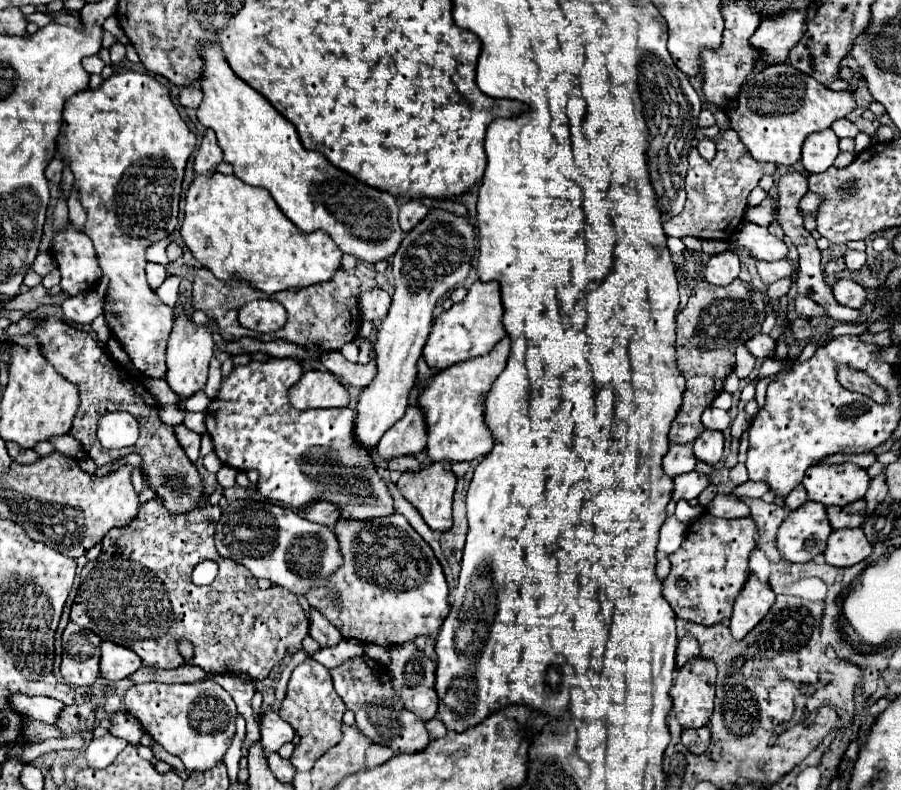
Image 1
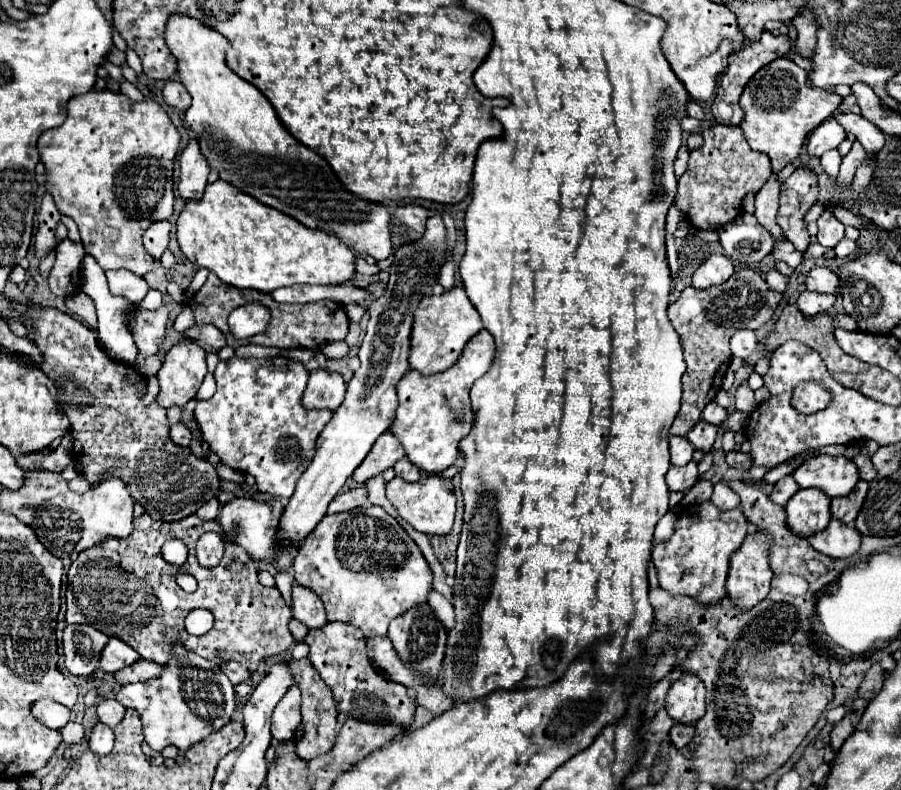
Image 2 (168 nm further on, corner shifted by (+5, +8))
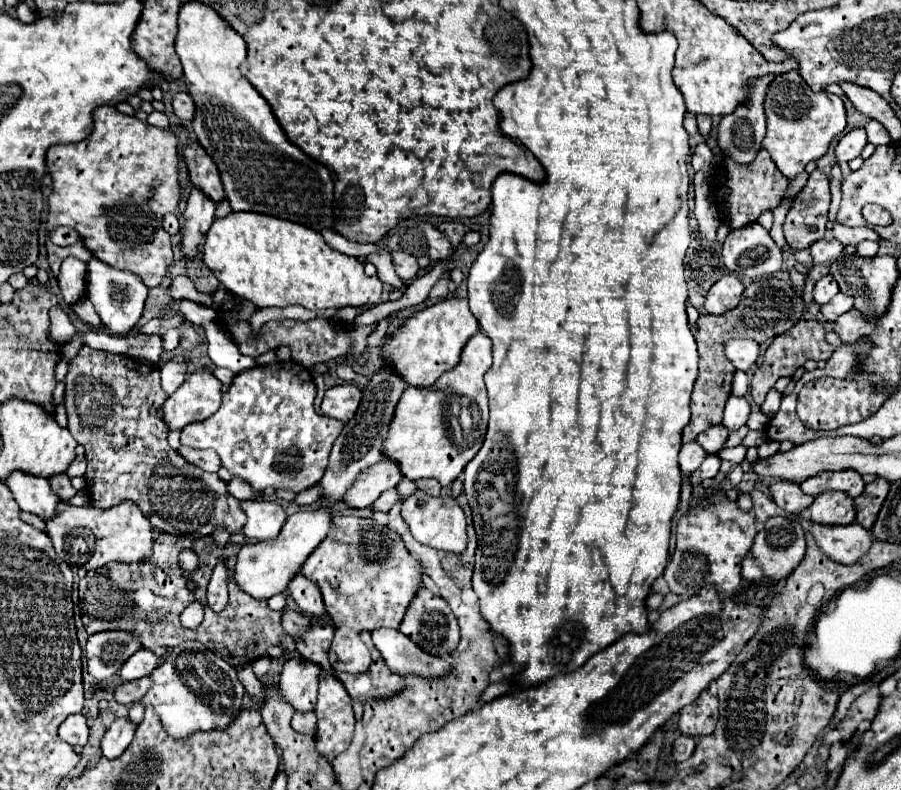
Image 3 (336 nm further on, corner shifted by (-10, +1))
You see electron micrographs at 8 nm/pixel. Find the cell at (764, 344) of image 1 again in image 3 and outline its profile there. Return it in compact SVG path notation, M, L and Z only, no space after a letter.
M730 339L726 343L726 357L740 371L750 371L756 367L760 357L760 345L754 339Z

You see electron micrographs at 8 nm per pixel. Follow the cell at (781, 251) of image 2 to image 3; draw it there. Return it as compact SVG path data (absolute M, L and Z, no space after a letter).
M820 239L820 241L812 243L812 247L810 247L812 261L814 261L814 265L832 263L832 261L836 261L838 257L842 257L842 249L844 249L844 245L842 245L840 241L836 241L836 239L832 239L832 241Z

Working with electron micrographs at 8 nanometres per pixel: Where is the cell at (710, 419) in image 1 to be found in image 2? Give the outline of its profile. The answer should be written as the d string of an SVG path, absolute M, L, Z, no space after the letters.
M715 400L709 402L709 404L705 406L705 410L703 410L703 420L709 422L709 424L719 426L725 418L727 418L727 410L725 410L723 406L719 406Z

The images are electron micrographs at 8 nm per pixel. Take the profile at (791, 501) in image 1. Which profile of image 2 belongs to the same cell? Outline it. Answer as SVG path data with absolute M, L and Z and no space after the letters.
M783 476L783 478L773 486L773 492L771 492L769 498L771 498L775 504L785 506L787 500L789 500L797 490L799 490L797 482L795 482L791 476Z

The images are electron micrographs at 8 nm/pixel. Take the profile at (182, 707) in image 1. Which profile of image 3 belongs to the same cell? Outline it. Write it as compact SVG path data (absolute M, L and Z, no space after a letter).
M186 641L152 671L152 687L140 703L156 711L168 735L174 739L186 739L198 731L228 727L228 723L232 723L242 711L242 697L244 685L238 681L236 669L208 651L202 643Z

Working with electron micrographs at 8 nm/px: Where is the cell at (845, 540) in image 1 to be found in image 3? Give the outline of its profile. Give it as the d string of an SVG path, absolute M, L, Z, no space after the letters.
M858 523L838 527L812 525L812 535L822 553L842 565L852 565L860 561L860 557L864 557L864 551L868 551L872 545L870 531L860 527Z

